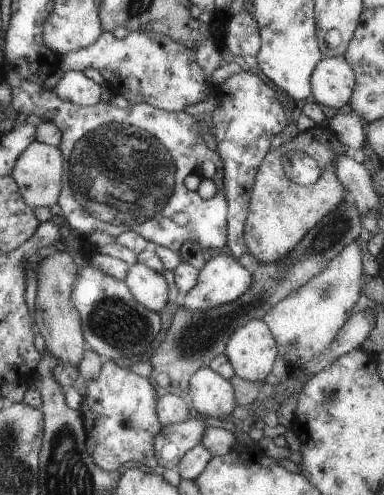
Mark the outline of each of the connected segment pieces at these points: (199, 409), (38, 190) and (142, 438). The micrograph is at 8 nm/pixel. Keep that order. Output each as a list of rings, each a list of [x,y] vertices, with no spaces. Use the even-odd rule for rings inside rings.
[[[209,367],[196,370],[189,379],[188,387],[190,408],[197,416],[226,418],[236,406],[230,381],[221,378]]]
[[[33,141],[17,157],[10,176],[33,209],[58,202],[64,158],[59,147]]]
[[[106,360],[94,379],[81,381],[85,395],[78,406],[86,434],[85,444],[92,461],[104,471],[112,472],[119,466],[144,464],[155,467],[157,461],[152,438],[162,424],[156,415],[157,393],[145,377],[135,375],[127,364]]]

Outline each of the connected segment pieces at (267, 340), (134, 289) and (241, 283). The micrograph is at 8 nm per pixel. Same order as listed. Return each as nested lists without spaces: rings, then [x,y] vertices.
[[[261,319],[236,328],[226,342],[223,354],[235,376],[246,381],[263,381],[271,370],[277,347],[269,327]]]
[[[140,262],[126,272],[124,283],[133,298],[147,310],[158,312],[167,303],[167,282],[161,273]]]
[[[217,255],[198,270],[196,283],[180,297],[180,306],[187,310],[207,310],[231,302],[249,288],[252,279],[237,258]]]

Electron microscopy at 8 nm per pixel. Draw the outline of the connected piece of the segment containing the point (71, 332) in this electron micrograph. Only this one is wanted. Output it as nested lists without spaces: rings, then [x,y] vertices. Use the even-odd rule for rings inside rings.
[[[61,247],[57,251],[39,260],[34,301],[35,332],[43,338],[45,352],[57,362],[77,366],[83,356],[86,342],[82,335],[78,310],[70,299],[72,282],[79,269],[79,260]]]

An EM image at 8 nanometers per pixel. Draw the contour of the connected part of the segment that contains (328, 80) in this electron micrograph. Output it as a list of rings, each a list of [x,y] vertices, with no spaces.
[[[322,57],[310,74],[311,94],[317,105],[336,108],[349,102],[353,92],[354,72],[341,57]]]

